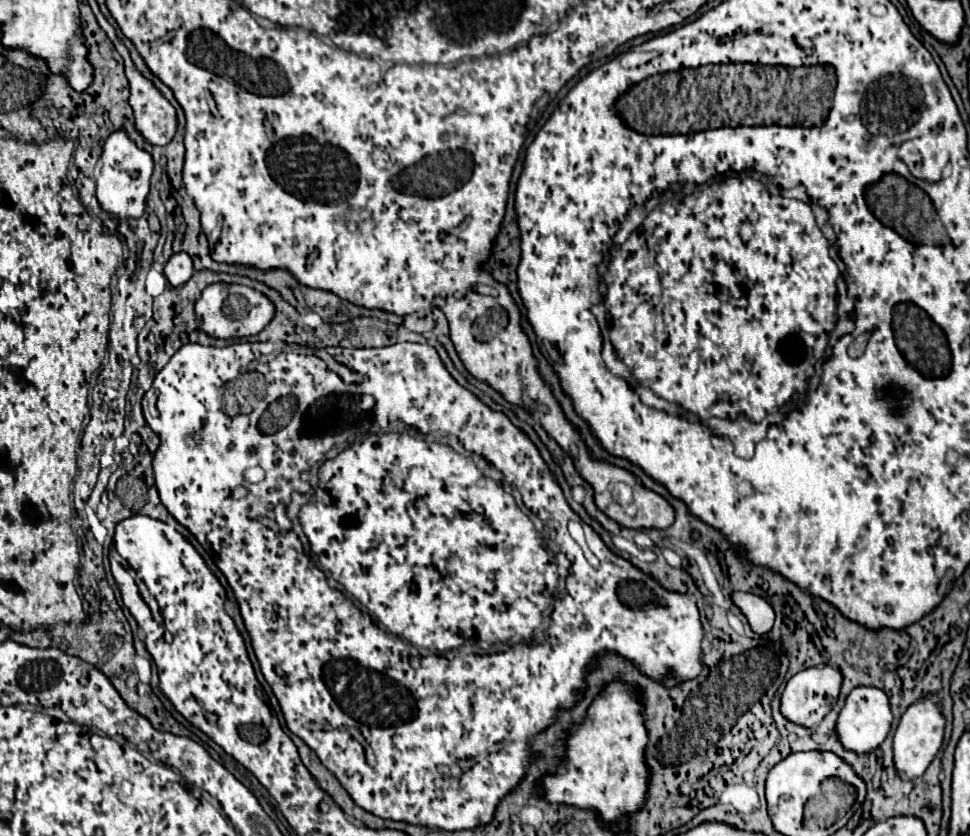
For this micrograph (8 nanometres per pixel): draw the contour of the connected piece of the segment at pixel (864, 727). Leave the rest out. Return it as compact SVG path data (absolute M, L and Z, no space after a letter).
M858 686L848 694L846 704L838 714L836 736L840 738L840 742L846 750L852 750L856 754L868 754L884 742L884 738L890 732L890 724L892 724L892 712L890 712L888 696L878 688Z

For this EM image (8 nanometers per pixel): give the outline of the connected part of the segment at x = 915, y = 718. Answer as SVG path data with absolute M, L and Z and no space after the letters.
M926 696L912 704L900 718L900 724L894 734L894 768L902 778L916 780L920 778L930 762L934 760L938 748L942 746L944 736L944 716L938 708L938 696Z

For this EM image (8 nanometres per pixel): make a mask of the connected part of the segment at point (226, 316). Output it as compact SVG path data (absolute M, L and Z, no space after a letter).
M212 284L202 292L200 300L196 302L196 318L200 320L200 328L208 336L220 340L256 336L258 332L262 332L266 324L270 324L272 316L274 306L266 296L248 286L238 284Z

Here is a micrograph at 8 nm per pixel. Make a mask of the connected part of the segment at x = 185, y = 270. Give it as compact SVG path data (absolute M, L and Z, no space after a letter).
M178 252L178 254L174 254L174 256L166 262L164 274L166 274L168 282L170 282L174 288L180 288L180 286L184 286L184 284L192 278L192 274L194 274L194 270L192 270L192 260L188 258L188 254Z

